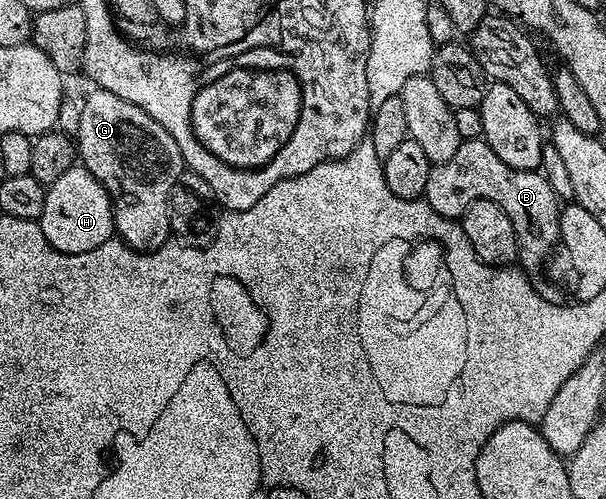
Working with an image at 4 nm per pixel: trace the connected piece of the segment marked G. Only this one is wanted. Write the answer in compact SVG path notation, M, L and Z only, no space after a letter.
M95 88L81 100L77 156L82 167L88 168L111 195L118 239L136 252L154 252L168 243L172 235L171 194L180 183L179 171L184 171L185 165L177 142L169 138L169 130L161 122L153 122L133 102Z

